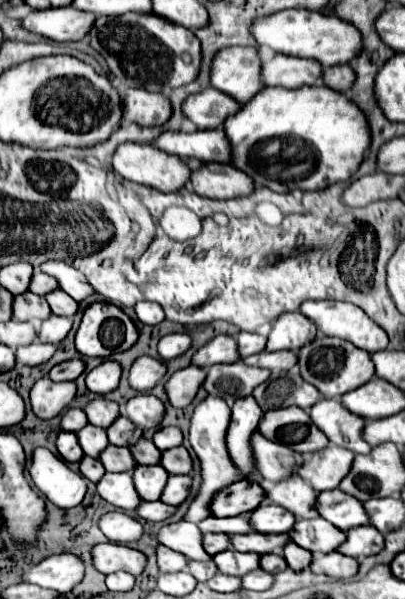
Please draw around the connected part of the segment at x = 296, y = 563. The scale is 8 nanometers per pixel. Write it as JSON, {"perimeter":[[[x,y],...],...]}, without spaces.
{"perimeter":[[[288,543],[284,547],[284,557],[288,561],[288,567],[294,569],[294,571],[302,571],[312,563],[312,553],[302,549],[302,547],[298,547],[296,543]]]}

